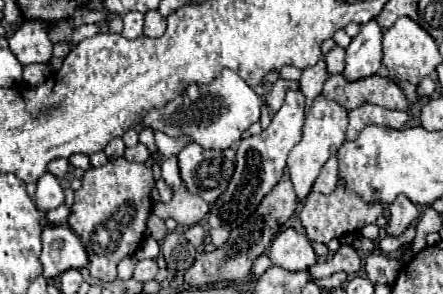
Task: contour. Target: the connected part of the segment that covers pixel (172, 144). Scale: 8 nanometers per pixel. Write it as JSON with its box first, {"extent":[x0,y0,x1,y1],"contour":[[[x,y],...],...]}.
{"extent":[153,132,191,164],"contour":[[[157,132],[157,134],[155,134],[157,156],[155,156],[153,160],[155,160],[155,162],[159,162],[159,164],[163,164],[167,158],[177,156],[177,154],[179,154],[179,150],[181,150],[185,144],[189,144],[189,142],[191,142],[191,140],[189,140],[187,136],[181,136],[181,138],[171,138],[171,136],[163,134],[163,132]]]}

